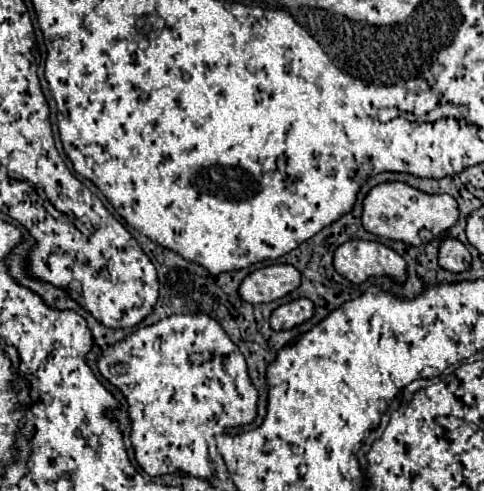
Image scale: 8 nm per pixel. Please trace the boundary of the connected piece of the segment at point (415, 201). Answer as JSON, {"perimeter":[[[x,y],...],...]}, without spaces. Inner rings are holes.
{"perimeter":[[[384,182],[364,196],[362,200],[362,226],[374,236],[402,240],[418,246],[434,240],[458,220],[458,204],[450,194],[426,194],[404,182]]]}

